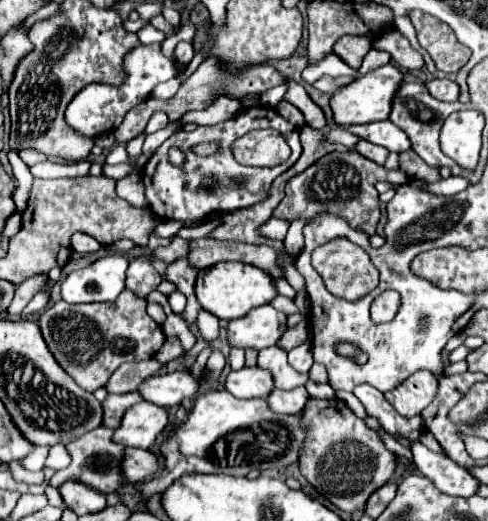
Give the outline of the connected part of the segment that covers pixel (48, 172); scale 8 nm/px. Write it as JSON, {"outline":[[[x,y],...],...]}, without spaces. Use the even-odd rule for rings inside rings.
{"outline":[[[81,160],[81,162],[41,162],[31,166],[31,172],[35,178],[79,178],[79,176],[87,176],[91,168],[89,160]]]}

